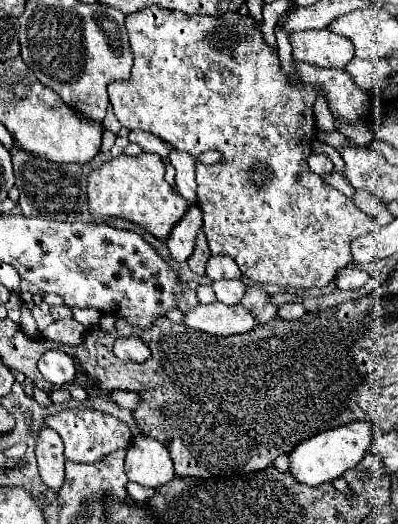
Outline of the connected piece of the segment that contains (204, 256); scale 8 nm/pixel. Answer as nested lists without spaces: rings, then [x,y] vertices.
[[[199,231],[199,233],[197,233],[197,239],[195,239],[195,251],[193,251],[193,255],[189,257],[187,265],[189,265],[191,271],[195,271],[197,275],[203,275],[203,273],[205,273],[205,263],[207,263],[209,257],[211,257],[211,251],[209,251],[209,247],[207,247],[205,235]]]

